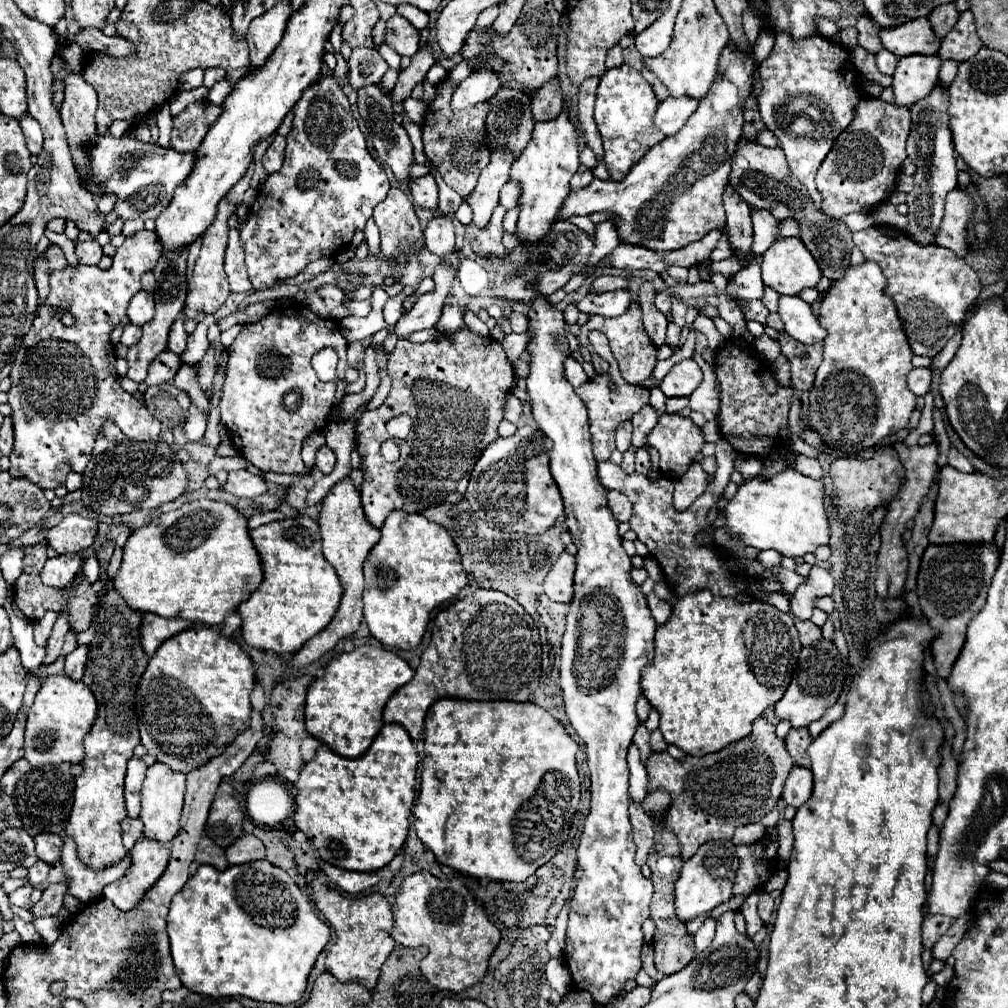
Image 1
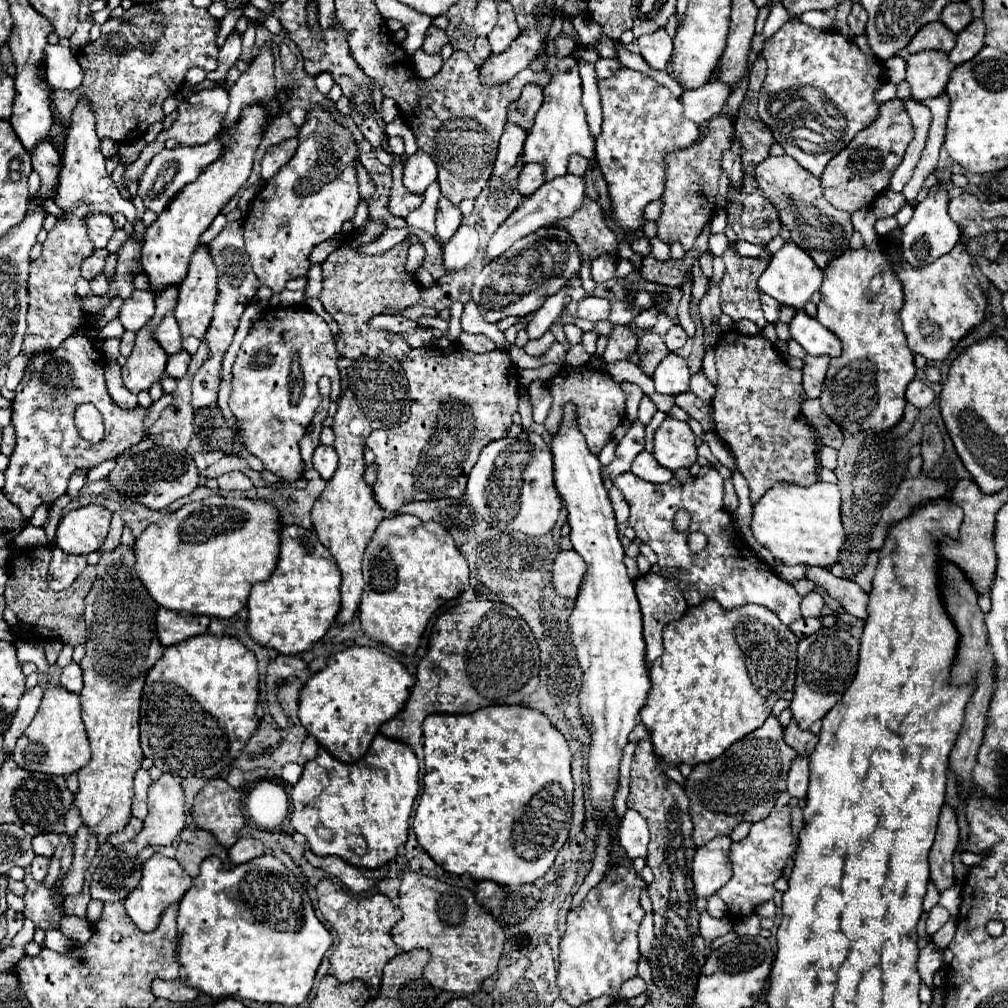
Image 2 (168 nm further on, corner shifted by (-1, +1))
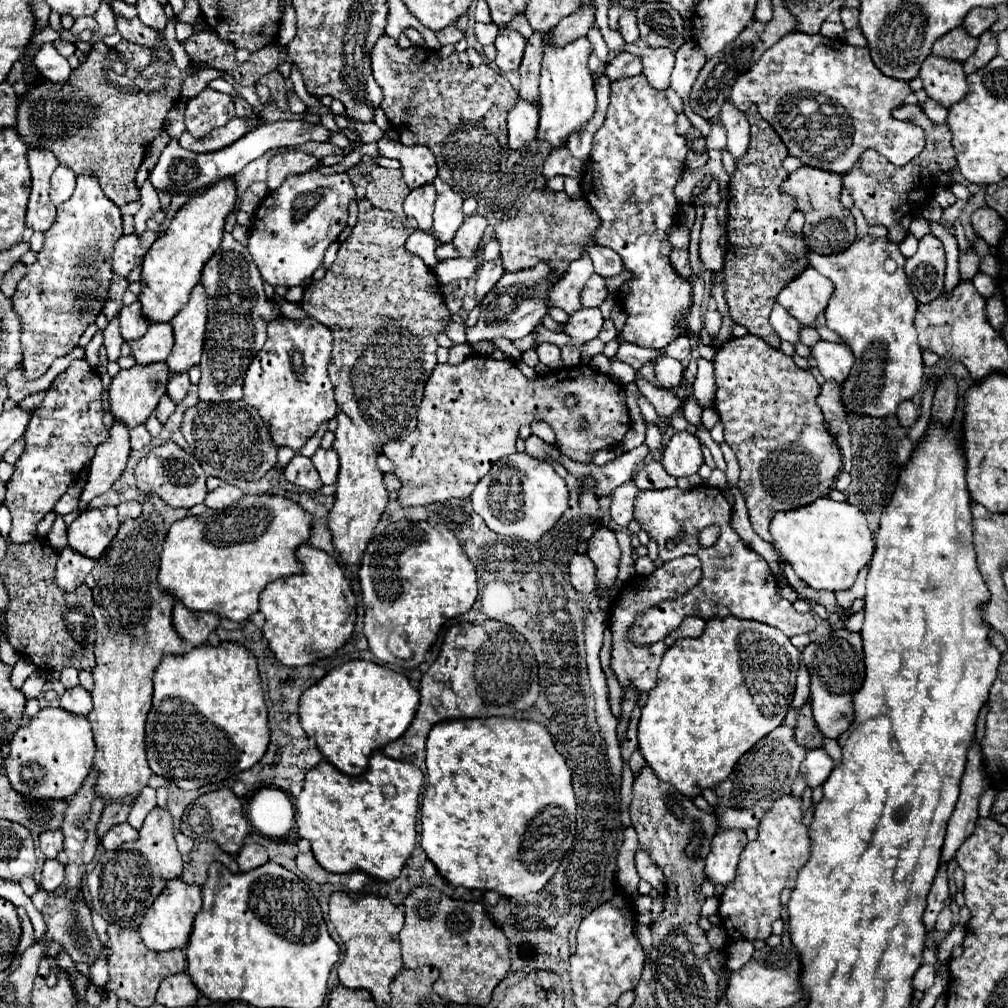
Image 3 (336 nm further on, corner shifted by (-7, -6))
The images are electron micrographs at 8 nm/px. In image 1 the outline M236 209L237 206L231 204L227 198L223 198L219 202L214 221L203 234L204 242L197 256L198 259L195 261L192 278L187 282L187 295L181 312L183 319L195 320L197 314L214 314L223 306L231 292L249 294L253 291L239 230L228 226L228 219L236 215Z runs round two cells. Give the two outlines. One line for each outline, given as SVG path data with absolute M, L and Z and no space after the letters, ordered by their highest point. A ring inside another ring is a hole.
M223 198L219 202L214 221L203 234L204 242L197 256L198 259L195 261L192 278L187 282L187 295L181 312L183 319L195 320L197 314L214 314L223 306L230 294L229 283L224 273L223 258L227 247L228 219L236 215L236 209L237 206L231 204L227 198Z
M237 228L227 230L227 247L223 258L224 273L229 283L230 293L253 291L245 264L245 250Z

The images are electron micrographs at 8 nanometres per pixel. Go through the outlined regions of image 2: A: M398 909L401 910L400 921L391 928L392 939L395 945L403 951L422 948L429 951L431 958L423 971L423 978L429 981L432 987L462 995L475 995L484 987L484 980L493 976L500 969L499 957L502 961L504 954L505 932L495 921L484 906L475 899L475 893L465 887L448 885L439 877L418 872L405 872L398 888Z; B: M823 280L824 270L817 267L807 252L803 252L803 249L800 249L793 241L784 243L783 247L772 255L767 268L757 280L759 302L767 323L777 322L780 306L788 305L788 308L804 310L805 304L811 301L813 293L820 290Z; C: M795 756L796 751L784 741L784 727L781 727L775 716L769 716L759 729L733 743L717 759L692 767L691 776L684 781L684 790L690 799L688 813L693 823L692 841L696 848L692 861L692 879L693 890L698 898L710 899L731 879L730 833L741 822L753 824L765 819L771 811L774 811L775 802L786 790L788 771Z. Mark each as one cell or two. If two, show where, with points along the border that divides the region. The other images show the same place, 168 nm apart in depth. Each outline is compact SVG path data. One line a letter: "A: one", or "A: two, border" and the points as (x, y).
A: one
B: two, border (758, 289), (760, 288), (772, 296), (780, 305)
C: two, border (729, 836), (715, 836), (696, 848)

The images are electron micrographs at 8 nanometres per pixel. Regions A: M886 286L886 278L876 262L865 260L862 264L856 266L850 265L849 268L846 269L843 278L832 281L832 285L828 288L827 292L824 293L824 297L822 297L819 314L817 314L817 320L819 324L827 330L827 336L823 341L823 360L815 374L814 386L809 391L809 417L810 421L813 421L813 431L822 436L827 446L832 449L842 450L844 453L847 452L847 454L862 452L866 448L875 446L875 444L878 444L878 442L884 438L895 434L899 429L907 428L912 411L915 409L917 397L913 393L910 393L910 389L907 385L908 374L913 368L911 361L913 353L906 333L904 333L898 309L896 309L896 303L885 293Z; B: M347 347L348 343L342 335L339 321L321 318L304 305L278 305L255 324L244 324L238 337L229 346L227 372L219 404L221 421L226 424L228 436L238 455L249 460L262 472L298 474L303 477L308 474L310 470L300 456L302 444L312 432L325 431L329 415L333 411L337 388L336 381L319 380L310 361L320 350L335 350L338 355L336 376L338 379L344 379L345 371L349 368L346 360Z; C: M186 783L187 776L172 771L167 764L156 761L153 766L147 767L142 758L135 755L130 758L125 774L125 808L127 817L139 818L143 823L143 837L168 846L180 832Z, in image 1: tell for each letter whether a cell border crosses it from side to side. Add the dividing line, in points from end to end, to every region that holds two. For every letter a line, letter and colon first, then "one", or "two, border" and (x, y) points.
A: one
B: one
C: two, border (147, 767), (145, 778), (140, 788), (139, 817)

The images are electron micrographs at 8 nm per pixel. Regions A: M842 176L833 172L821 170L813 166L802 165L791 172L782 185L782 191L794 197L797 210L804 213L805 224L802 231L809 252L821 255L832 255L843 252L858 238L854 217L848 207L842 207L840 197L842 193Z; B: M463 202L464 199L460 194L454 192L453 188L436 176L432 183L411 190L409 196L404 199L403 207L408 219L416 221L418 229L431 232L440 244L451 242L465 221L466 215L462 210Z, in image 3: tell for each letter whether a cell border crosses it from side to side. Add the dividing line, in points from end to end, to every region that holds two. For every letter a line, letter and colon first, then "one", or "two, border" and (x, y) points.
A: one
B: two, border (432, 182), (435, 189), (435, 200), (432, 211), (431, 231)

